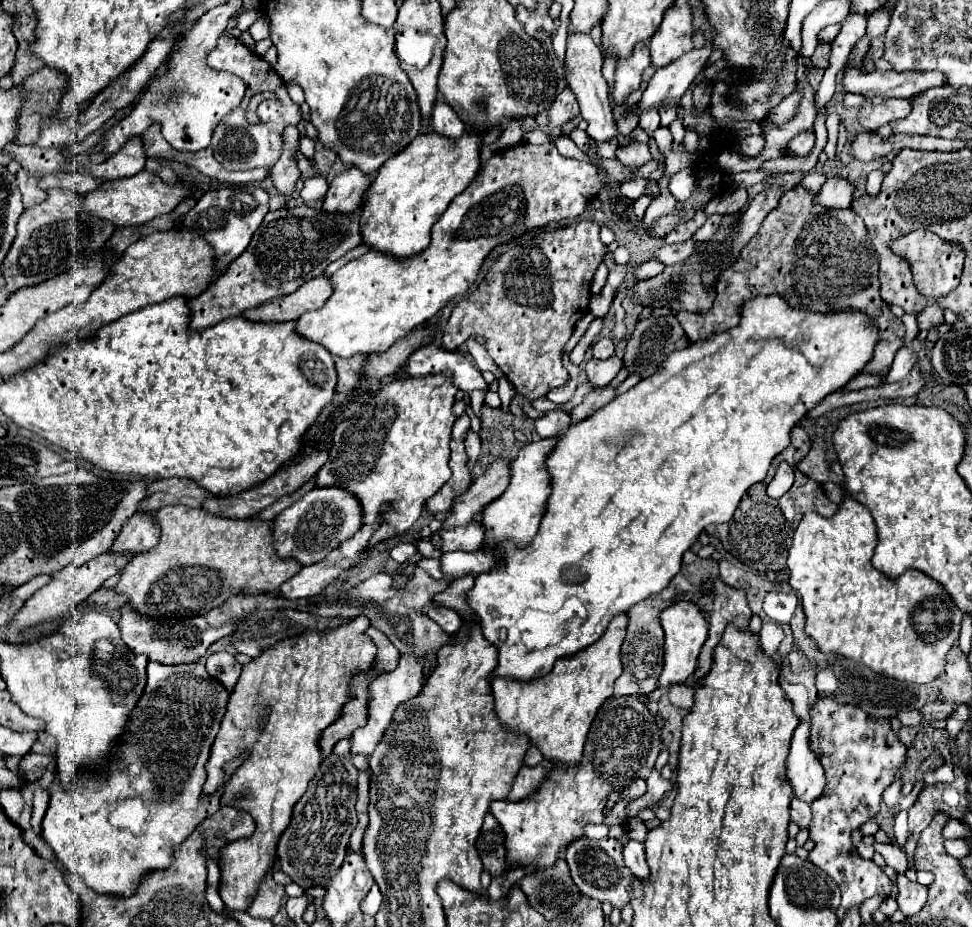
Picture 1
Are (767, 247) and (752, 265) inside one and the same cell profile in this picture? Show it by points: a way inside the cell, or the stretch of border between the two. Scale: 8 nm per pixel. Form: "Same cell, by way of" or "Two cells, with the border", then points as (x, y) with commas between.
Same cell, by way of (753, 262)

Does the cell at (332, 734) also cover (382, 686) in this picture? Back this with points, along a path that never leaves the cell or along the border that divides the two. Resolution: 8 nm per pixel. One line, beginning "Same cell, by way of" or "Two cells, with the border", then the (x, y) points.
Two cells, with the border (350, 738), (351, 735), (355, 732), (355, 729), (358, 729), (360, 726), (367, 724), (369, 685), (372, 683), (373, 678)

